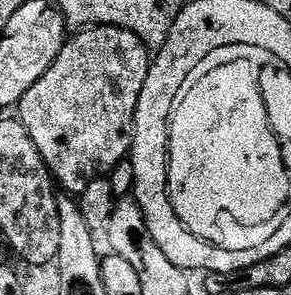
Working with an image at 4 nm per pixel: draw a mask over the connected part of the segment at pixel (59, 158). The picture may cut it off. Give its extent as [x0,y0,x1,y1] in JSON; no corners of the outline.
[18,26,150,196]

